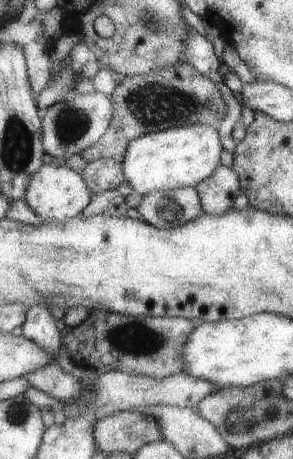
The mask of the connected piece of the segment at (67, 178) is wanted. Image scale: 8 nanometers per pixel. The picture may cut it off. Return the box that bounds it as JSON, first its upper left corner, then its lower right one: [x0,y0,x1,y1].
[24,164,93,222]

